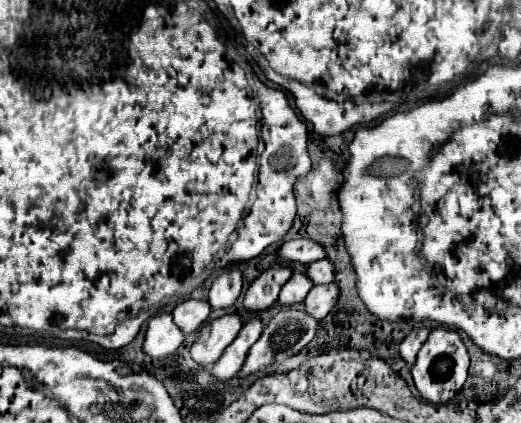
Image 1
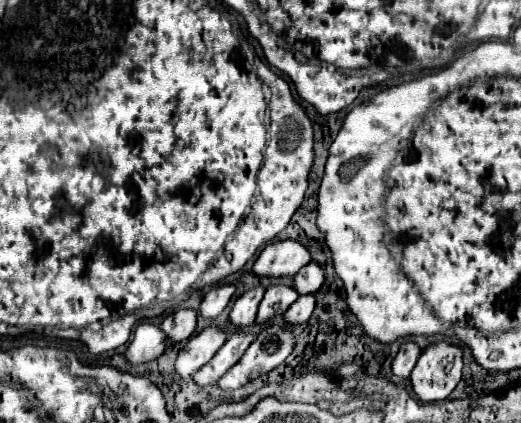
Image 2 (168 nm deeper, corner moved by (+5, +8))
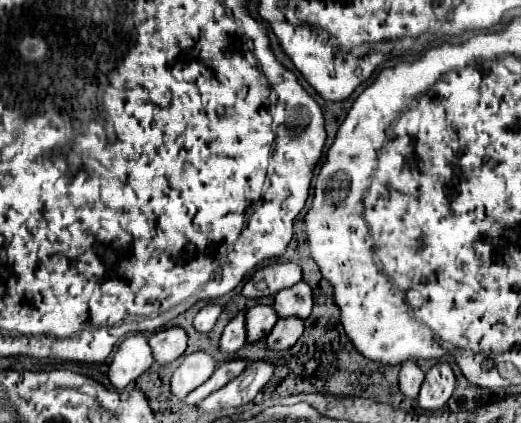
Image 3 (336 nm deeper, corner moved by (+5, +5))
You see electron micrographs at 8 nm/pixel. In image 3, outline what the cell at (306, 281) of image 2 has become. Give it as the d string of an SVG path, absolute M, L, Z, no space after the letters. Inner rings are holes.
M300 281L296 287L284 289L274 297L274 309L278 319L288 319L288 317L298 317L306 319L312 311L312 289L308 283Z

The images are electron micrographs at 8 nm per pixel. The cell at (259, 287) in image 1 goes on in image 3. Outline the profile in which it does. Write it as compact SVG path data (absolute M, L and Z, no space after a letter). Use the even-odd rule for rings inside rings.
M240 313L238 317L234 317L234 319L226 325L226 329L224 329L224 333L222 333L220 341L218 341L218 347L220 347L220 351L236 353L236 351L244 345L244 341L246 341L244 313Z

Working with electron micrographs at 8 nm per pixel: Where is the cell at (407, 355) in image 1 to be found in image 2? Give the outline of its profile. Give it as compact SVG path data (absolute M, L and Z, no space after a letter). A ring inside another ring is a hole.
M406 340L400 346L400 350L398 350L398 354L396 354L394 362L392 362L392 372L398 378L408 378L410 372L412 372L412 368L414 368L414 364L416 364L416 360L418 360L418 356L420 356L418 344L412 342L412 340Z

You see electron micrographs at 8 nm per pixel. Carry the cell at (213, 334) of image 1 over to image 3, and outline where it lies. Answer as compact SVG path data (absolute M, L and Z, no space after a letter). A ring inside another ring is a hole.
M196 351L188 355L172 375L172 383L170 383L172 395L176 395L178 399L184 399L198 385L206 383L214 373L214 369L216 369L216 363L208 353Z

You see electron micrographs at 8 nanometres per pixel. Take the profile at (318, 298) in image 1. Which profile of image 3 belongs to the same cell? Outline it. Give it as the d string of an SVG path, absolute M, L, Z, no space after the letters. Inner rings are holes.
M280 319L270 335L266 337L266 349L268 351L286 351L290 349L298 337L304 331L304 321L302 319Z

